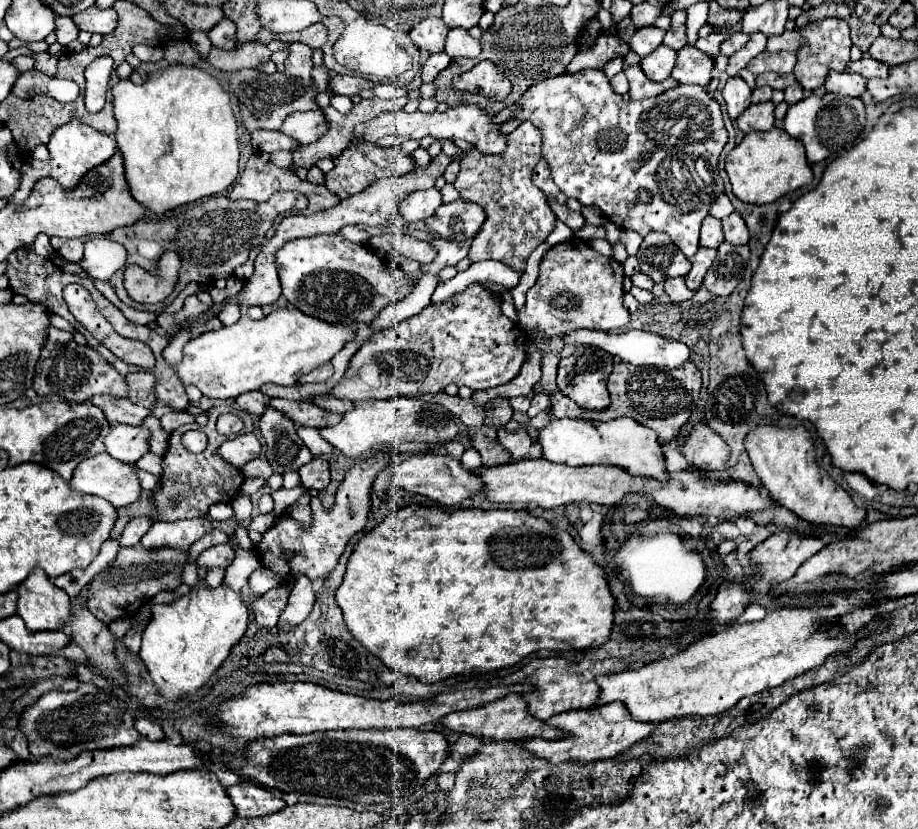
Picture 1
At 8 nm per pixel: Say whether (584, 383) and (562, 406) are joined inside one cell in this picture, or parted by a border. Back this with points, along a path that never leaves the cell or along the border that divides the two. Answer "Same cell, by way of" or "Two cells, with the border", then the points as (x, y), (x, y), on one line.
Two cells, with the border (557, 390), (584, 409), (602, 410), (608, 408), (610, 396), (607, 384), (615, 364)

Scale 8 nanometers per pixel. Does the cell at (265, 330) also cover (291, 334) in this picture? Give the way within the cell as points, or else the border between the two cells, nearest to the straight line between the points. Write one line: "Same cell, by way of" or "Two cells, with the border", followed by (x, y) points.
Same cell, by way of (278, 331)

